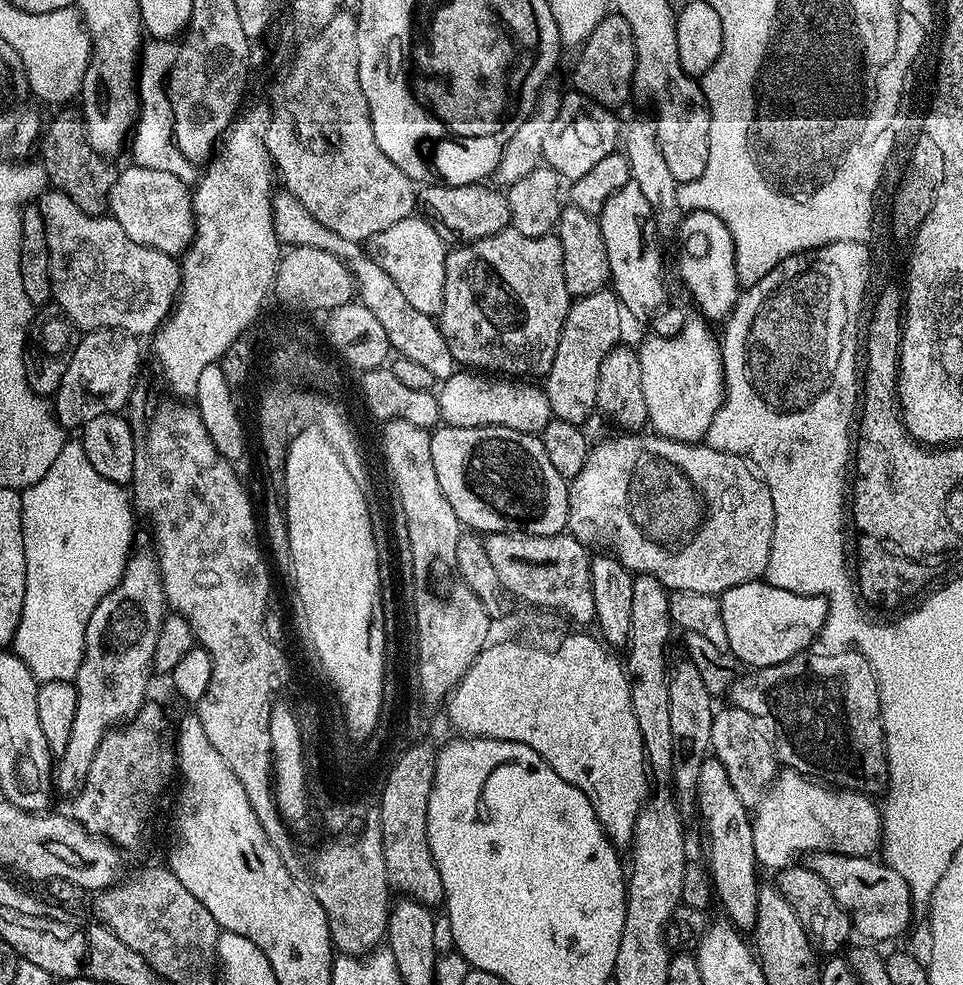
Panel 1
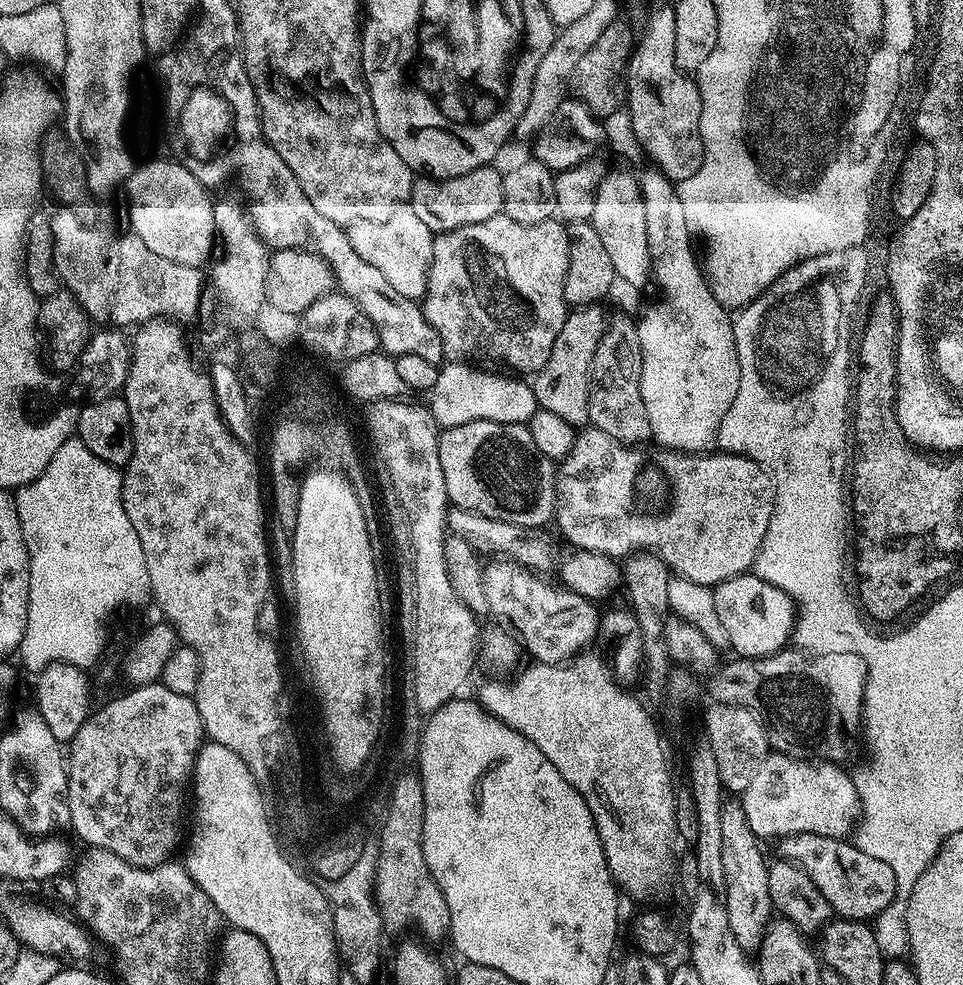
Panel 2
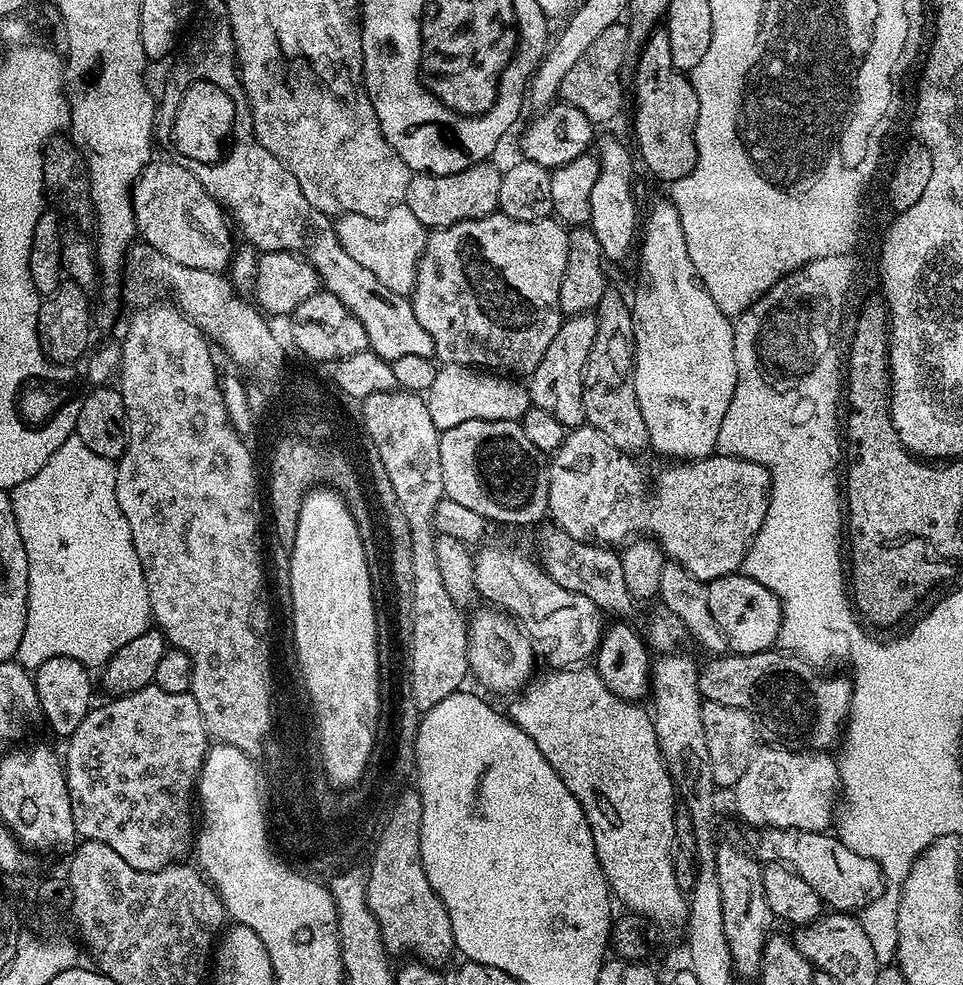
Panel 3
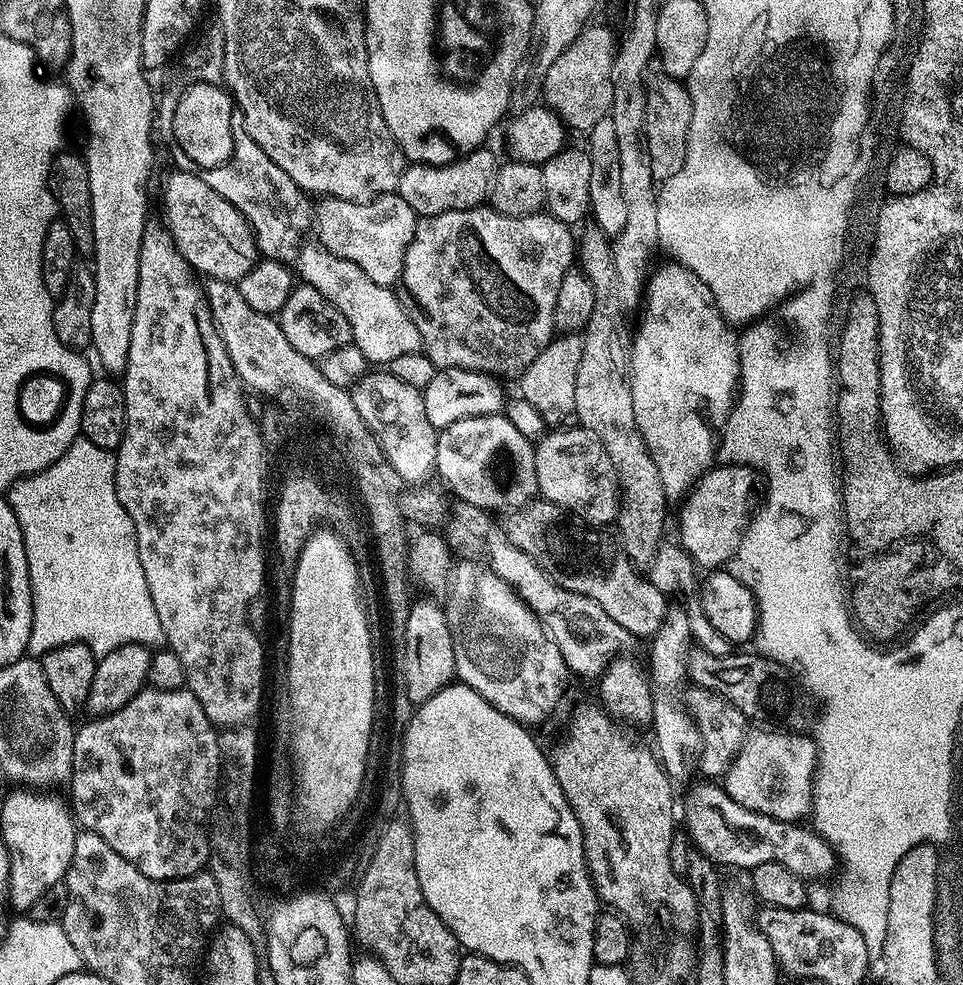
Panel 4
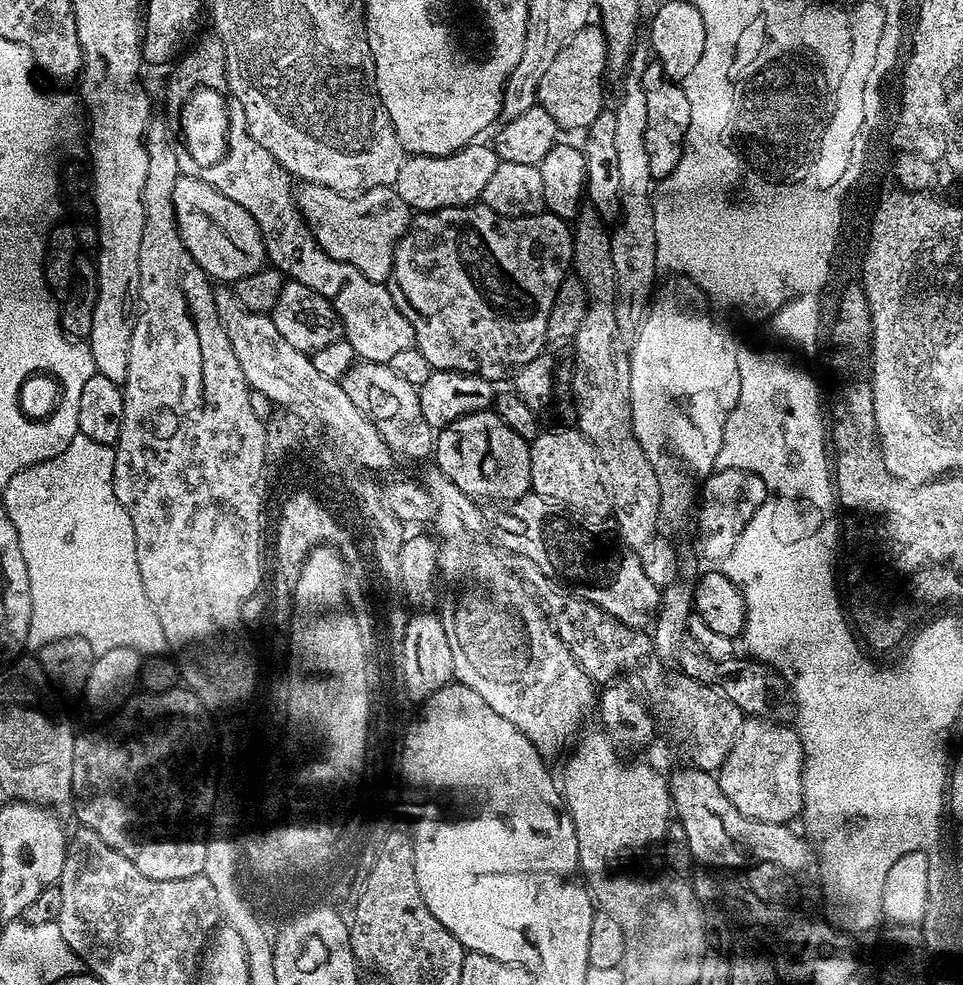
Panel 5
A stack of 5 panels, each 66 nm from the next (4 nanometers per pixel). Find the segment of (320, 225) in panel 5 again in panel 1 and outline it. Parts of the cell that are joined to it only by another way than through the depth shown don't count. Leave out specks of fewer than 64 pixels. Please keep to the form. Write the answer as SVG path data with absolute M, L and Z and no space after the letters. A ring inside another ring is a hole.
M413 214L402 218L402 222L394 222L394 226L382 230L370 241L371 255L382 266L382 270L394 278L398 290L402 290L410 306L414 306L414 310L422 310L422 314L430 317L439 313L444 297L448 252L444 248L443 239L445 237L440 229L431 220Z

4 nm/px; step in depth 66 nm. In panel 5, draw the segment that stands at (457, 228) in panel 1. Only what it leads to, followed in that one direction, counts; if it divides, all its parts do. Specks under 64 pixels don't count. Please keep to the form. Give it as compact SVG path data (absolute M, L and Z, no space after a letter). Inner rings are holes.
M473 142L449 156L409 155L398 170L394 185L398 198L416 214L437 212L443 208L464 208L480 200L486 182L494 175L494 170L502 163L491 143Z

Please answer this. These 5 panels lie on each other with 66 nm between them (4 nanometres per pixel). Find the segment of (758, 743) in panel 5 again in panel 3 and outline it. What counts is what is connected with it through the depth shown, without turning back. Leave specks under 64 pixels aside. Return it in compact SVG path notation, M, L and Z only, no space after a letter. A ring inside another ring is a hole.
M788 746L780 748L761 747L753 756L750 766L746 766L746 774L736 783L736 812L756 830L765 828L797 828L811 832L827 832L834 824L834 809L838 804L840 773L835 759L831 760L828 752L811 750L793 750Z

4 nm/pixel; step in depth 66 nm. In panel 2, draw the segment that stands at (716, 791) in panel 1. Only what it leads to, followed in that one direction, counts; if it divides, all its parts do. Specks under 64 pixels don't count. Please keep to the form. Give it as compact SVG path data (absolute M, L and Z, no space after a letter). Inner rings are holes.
M729 799L722 810L722 870L726 873L726 915L730 918L730 930L738 938L738 946L746 950L759 949L768 921L773 919L774 909L770 898L770 886L766 874L769 861L764 860L760 837L750 830L746 822L746 810L739 799Z

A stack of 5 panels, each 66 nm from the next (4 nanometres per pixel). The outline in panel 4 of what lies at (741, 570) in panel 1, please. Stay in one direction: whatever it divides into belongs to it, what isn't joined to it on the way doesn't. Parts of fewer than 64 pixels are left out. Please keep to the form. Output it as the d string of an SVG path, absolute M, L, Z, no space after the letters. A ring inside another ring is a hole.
M558 428L545 431L543 439L536 445L534 470L538 470L539 495L551 504L556 504L565 512L571 514L577 521L588 526L608 526L617 519L622 493L620 482L616 478L614 462L610 462L610 454L606 454L606 446L593 434L589 428ZM743 464L713 466L683 497L678 542L701 569L716 570L727 565L738 550L758 504L756 476L753 469L745 468Z

